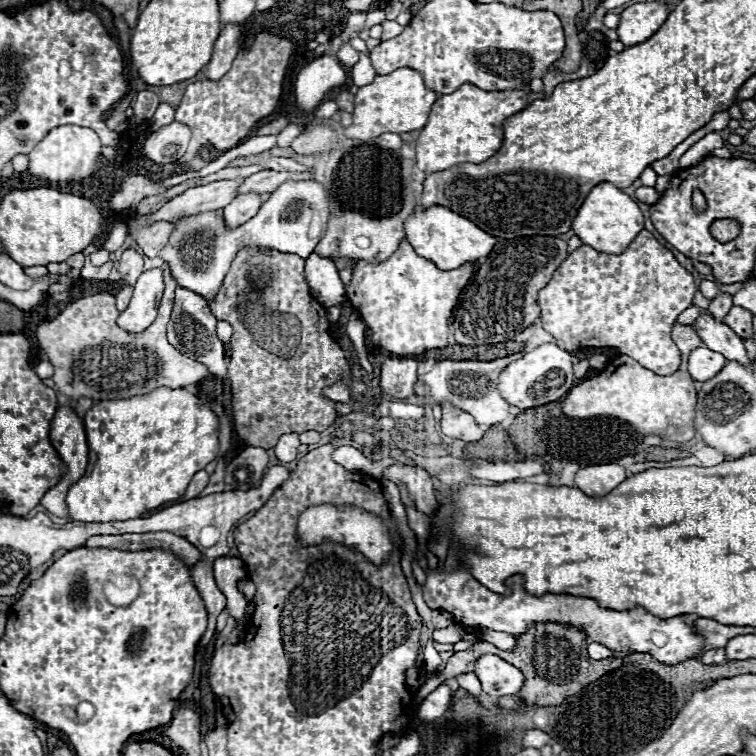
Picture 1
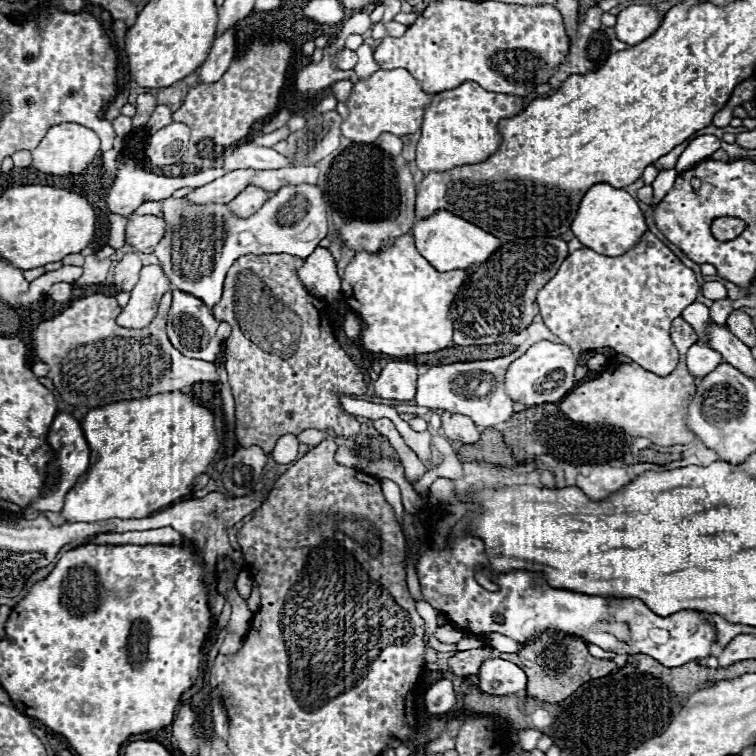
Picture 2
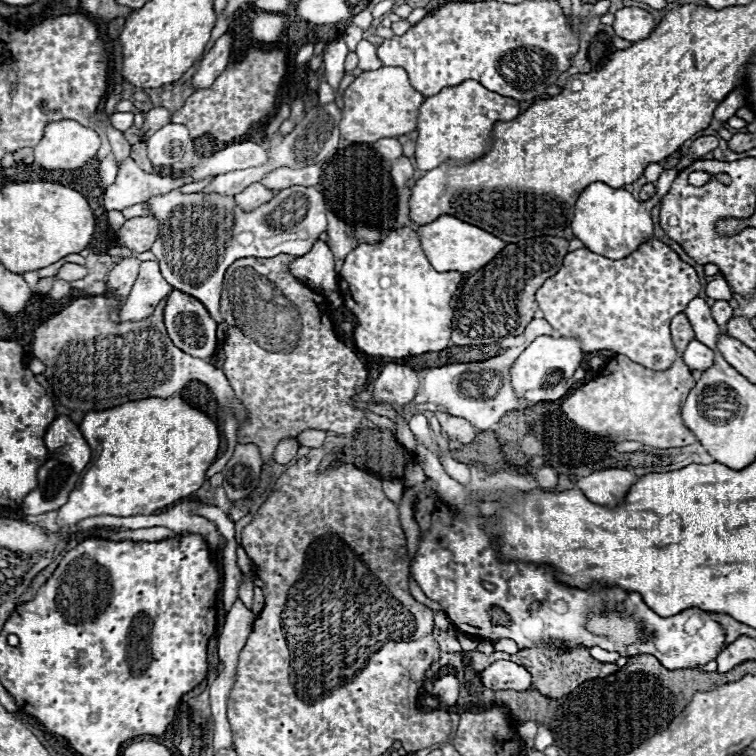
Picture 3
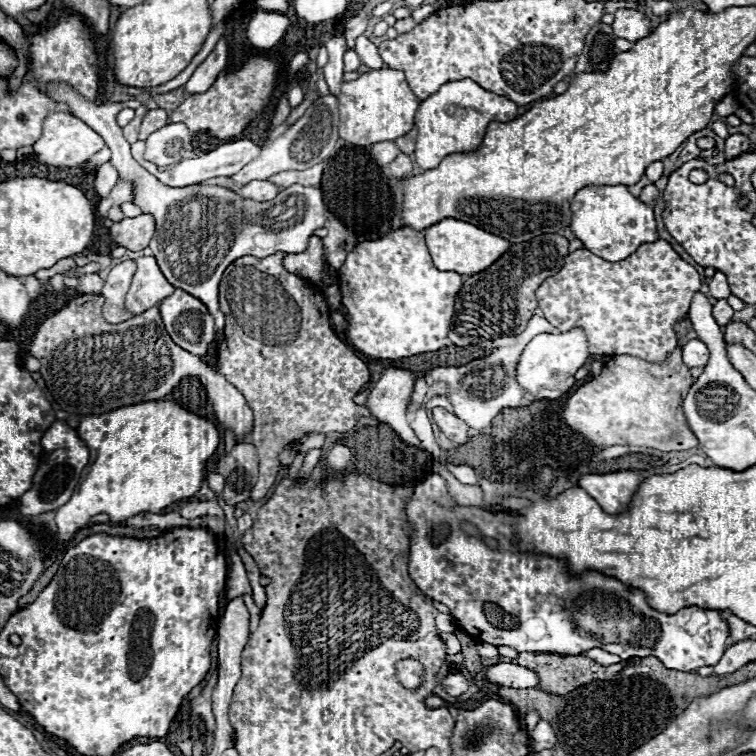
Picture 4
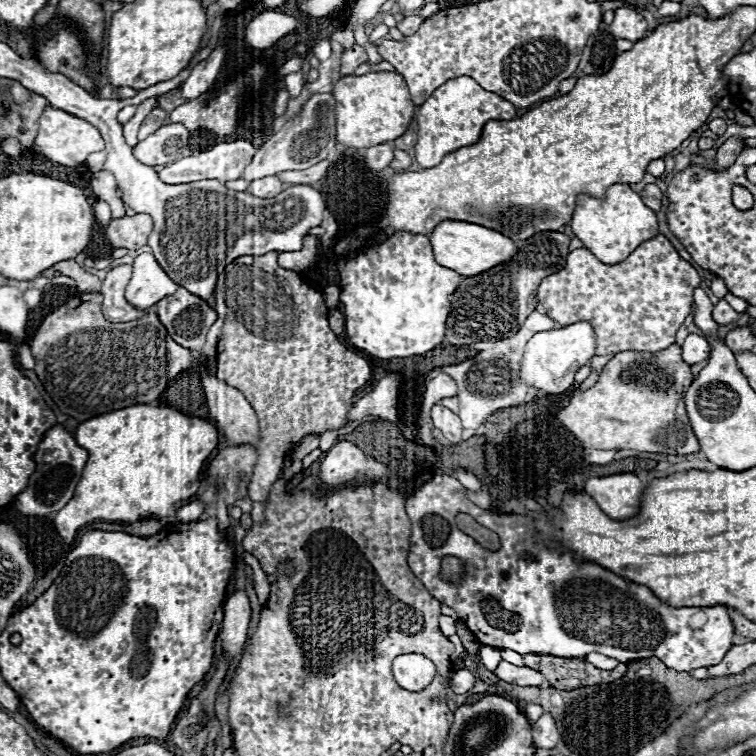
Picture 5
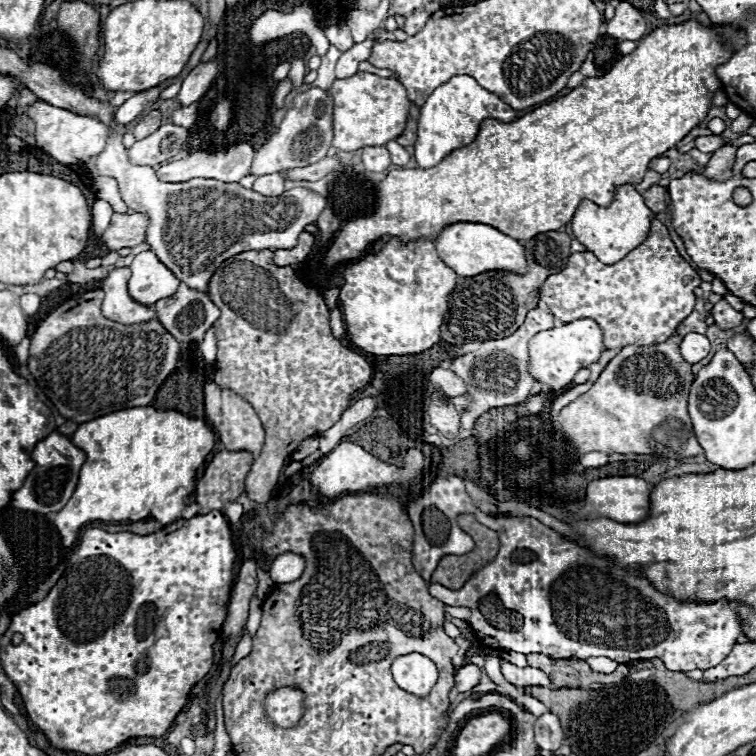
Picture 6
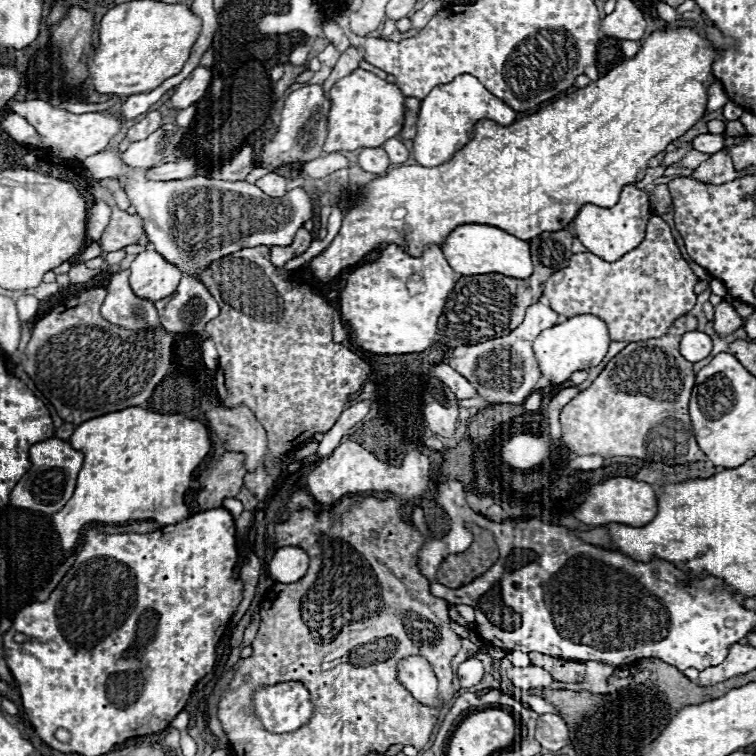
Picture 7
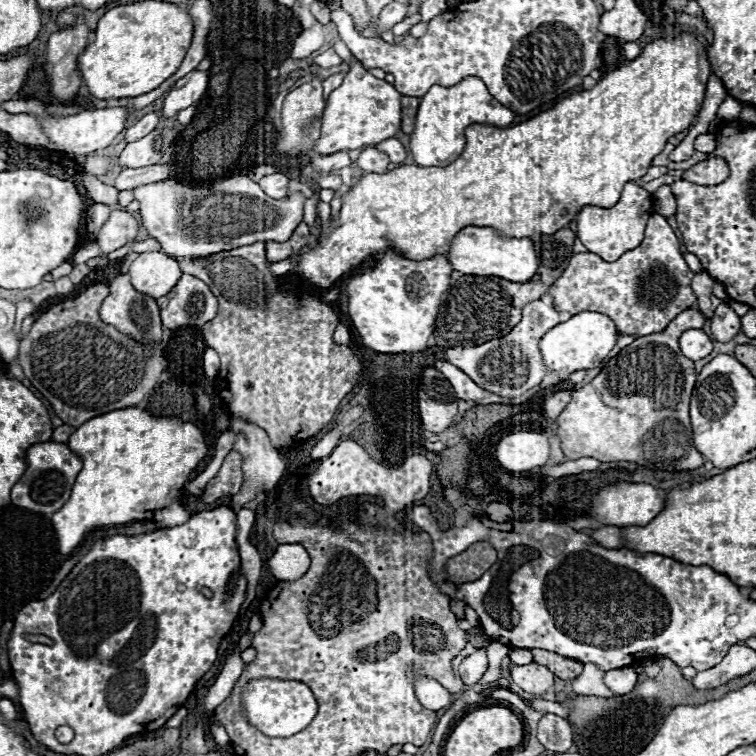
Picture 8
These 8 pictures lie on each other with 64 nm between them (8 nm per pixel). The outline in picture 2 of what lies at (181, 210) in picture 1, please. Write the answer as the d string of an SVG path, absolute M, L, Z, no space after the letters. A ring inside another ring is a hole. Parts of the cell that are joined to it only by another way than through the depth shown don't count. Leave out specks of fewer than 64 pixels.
M252 168L228 172L226 176L216 178L214 182L192 190L186 198L190 198L196 204L210 204L210 202L226 204L226 202L234 200L234 196L238 196L238 192L242 192L242 188L248 186L248 182L254 178L254 174L256 174L256 170L252 170Z

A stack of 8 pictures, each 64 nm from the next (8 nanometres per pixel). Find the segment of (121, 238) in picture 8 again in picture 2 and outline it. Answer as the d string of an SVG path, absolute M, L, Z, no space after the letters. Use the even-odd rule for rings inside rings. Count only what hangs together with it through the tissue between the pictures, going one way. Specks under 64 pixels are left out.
M132 214L128 216L128 224L126 224L126 244L134 246L138 252L150 254L154 246L162 240L164 228L166 222L158 216Z

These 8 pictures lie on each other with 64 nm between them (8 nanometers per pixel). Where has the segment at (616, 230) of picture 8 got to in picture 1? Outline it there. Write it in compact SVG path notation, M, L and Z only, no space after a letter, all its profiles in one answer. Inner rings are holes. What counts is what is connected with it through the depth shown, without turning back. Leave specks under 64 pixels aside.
M602 182L594 186L582 202L576 218L572 220L572 230L586 246L592 246L594 250L604 254L618 254L630 246L630 240L634 240L638 232L644 230L644 216L638 204L626 192L622 192L614 184Z

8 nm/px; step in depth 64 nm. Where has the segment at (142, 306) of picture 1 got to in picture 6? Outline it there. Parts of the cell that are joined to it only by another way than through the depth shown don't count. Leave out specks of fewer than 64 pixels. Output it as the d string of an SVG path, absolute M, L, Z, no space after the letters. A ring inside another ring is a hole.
M152 250L140 252L132 266L132 278L128 282L130 296L146 306L156 304L158 300L172 296L180 284L180 280L154 256Z

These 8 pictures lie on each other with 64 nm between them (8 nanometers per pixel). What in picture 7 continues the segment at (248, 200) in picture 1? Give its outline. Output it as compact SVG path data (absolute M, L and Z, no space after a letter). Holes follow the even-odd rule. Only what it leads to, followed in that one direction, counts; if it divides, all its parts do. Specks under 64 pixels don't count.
M268 174L268 176L260 178L260 180L256 182L256 186L258 186L264 194L268 194L268 196L272 196L272 198L282 198L282 196L286 194L286 178L284 178L284 176L278 176L278 174Z

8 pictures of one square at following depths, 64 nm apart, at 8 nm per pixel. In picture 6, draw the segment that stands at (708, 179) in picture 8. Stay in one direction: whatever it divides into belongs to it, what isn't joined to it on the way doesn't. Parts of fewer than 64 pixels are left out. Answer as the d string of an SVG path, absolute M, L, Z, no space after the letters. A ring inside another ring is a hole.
M722 146L712 154L708 164L702 168L702 176L710 180L728 180L732 176L732 164L734 164L736 146Z

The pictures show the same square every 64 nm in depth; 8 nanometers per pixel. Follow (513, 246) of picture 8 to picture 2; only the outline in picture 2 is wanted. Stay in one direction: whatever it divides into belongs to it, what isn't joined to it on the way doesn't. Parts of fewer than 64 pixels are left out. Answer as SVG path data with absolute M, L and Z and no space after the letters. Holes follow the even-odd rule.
M438 210L430 218L416 220L412 226L414 242L418 252L438 270L438 272L450 272L450 270L468 270L474 264L486 262L498 248L500 240L496 236L490 236L482 228L454 216L448 210Z

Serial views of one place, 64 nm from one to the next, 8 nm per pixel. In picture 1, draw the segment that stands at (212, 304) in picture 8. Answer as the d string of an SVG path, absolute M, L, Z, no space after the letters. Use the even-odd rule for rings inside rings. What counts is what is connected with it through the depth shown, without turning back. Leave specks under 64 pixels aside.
M176 288L174 310L172 310L172 318L170 318L170 324L168 324L168 340L170 340L170 344L178 352L182 352L184 356L206 364L208 370L214 376L224 376L226 368L228 368L228 360L224 356L224 344L216 336L216 322L218 320L210 314L208 302L202 296L194 294L194 292L186 290L186 288Z

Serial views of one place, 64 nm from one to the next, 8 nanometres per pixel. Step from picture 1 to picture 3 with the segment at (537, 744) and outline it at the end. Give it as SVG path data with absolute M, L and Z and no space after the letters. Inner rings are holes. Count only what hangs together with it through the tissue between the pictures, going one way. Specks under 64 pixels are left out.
M528 720L524 722L522 726L518 726L518 736L522 738L524 742L524 748L532 748L534 746L534 736L536 736L536 722L534 720Z

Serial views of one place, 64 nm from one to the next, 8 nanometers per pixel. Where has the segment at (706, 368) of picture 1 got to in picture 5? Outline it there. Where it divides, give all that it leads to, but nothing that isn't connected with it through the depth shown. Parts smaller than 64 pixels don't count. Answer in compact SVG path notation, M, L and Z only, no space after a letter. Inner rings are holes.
M690 334L690 336L684 340L684 344L682 344L682 358L684 358L684 362L688 362L690 366L706 360L708 354L710 354L710 346L708 346L708 342L706 342L704 336Z

